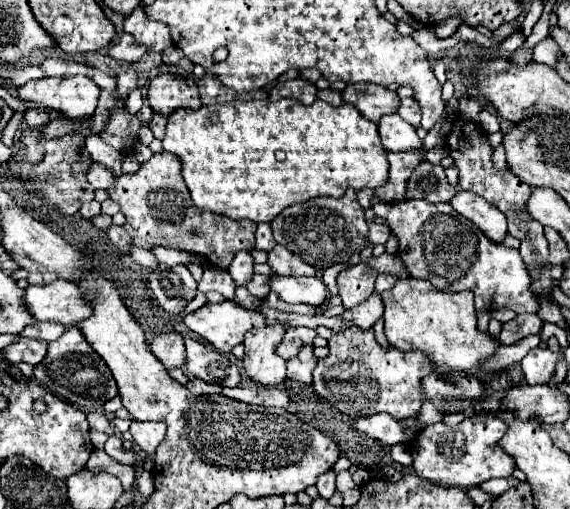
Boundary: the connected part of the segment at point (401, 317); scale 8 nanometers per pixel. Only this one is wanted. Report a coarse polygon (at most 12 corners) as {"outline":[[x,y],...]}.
{"outline":[[399,279],[381,293],[387,341],[487,391],[523,383],[521,365],[485,375],[499,343],[477,329],[473,295]]}

